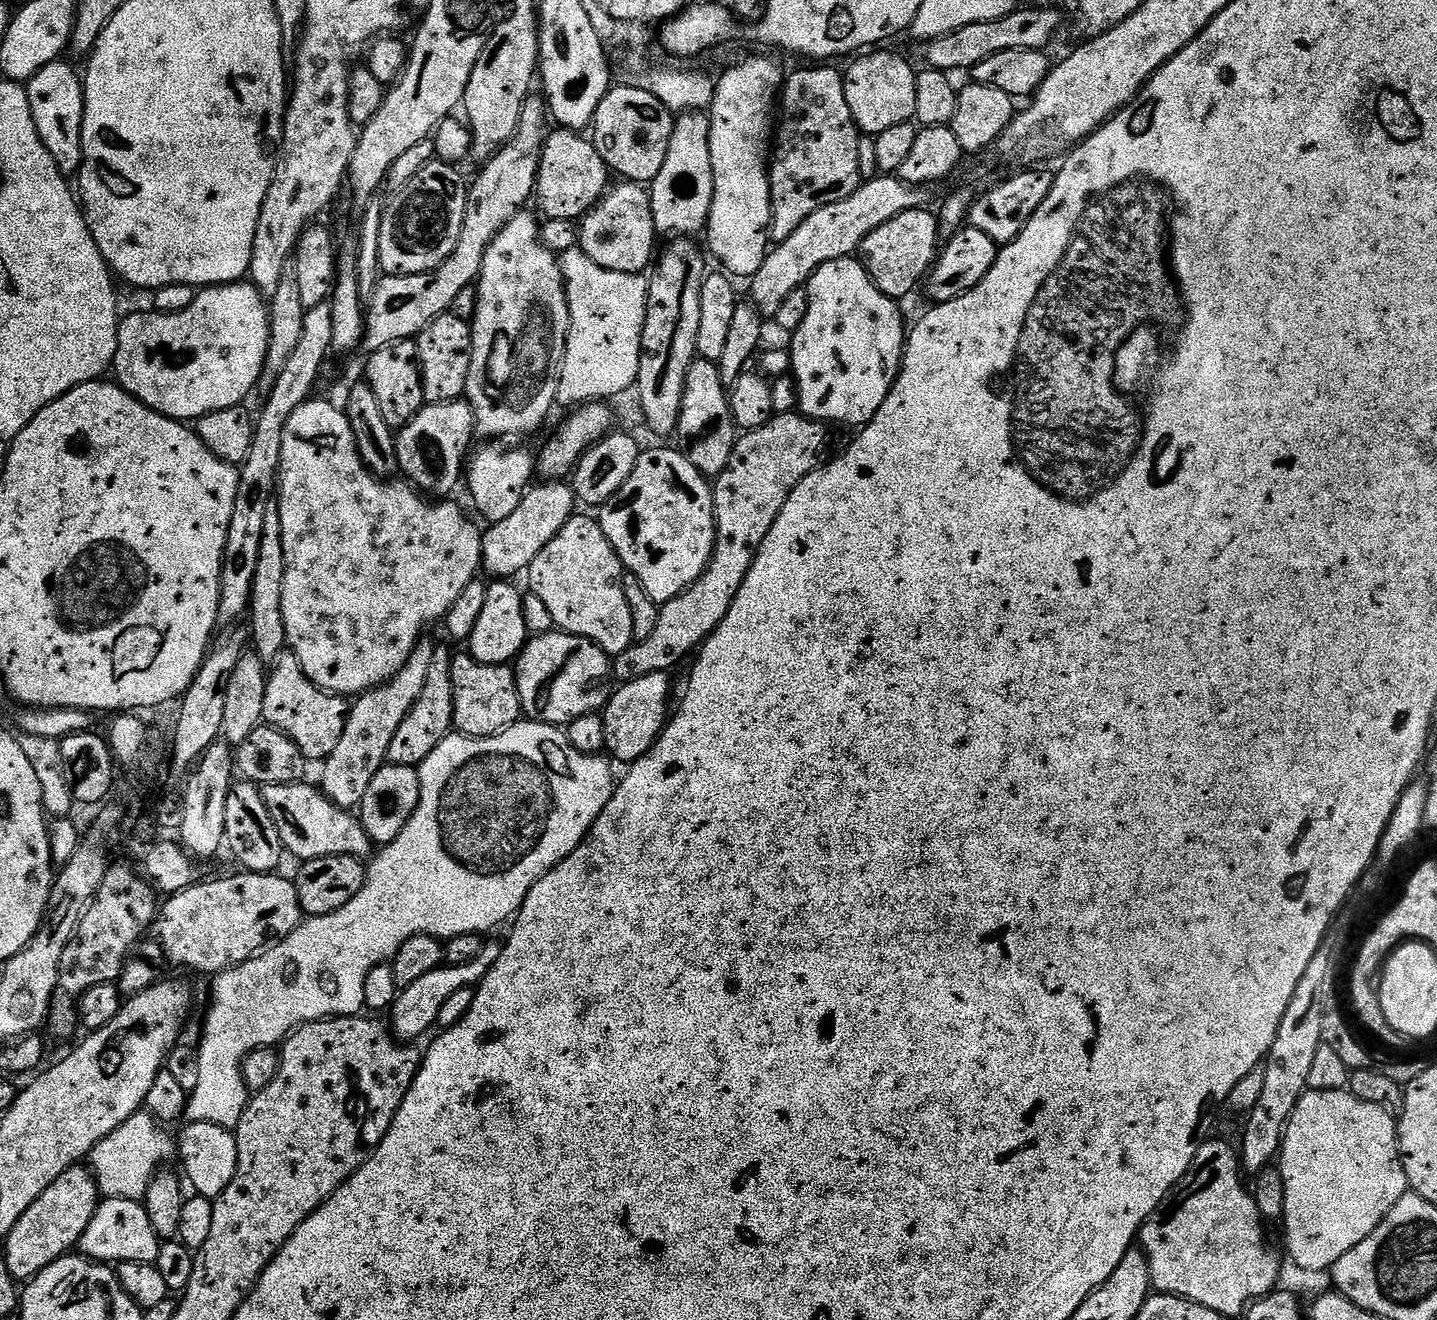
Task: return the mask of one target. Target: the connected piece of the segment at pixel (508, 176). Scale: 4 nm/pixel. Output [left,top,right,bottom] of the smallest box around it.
[363,98,550,353]

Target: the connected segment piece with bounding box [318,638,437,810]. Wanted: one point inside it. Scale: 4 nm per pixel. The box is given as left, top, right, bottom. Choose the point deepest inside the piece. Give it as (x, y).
(363, 749)

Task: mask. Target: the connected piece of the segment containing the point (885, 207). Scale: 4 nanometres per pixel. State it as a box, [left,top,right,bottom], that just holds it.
[751,174,929,317]

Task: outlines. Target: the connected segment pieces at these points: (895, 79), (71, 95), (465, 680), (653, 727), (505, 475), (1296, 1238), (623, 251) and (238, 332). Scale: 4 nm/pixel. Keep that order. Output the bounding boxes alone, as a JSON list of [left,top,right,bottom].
[[843,50,918,138],[27,60,84,176],[452,651,521,736],[602,672,672,766],[466,448,538,525],[1278,1090,1410,1273],[578,182,658,274],[111,282,270,422]]

